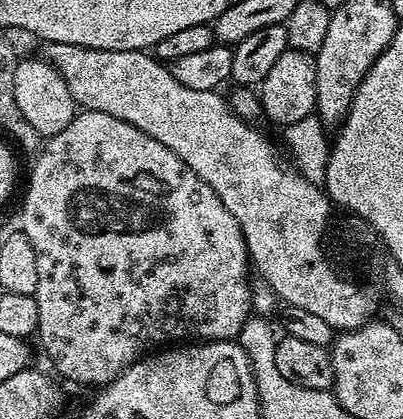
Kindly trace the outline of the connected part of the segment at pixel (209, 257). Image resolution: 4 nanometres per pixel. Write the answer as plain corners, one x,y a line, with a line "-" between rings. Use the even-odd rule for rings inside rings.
81,109
70,120
70,124
66,124
66,128
62,128
62,132
58,132
58,136
47,139
41,145
38,153
31,159
32,171
28,174
28,187
24,190
24,207
20,210
20,222
22,225
22,233
26,236
26,240
30,240
30,245
34,247
34,260
38,263
38,288
34,295
38,304
38,324
36,325
35,337
40,338
40,346
44,349
46,357
52,361
52,366
65,378
68,382
77,382
80,386
92,386
91,388
99,388
107,382
112,382
121,372
130,364
134,364
140,358
145,357
149,352
155,351
157,348
167,347
169,344
199,344
202,342
227,342
235,339
239,335
240,329
250,317
248,311
248,270
250,274
250,259
248,257
248,249
244,243
244,237
240,231
240,226
234,218
226,212
226,208
212,188
206,185
193,172
181,158
174,156
174,152
170,152
170,148
166,148
166,144
162,144
158,140
154,140
150,136
146,136
146,132
142,132
138,128
134,128
130,124
126,124
126,120
118,120
114,116
106,116
106,112
94,112
93,110

